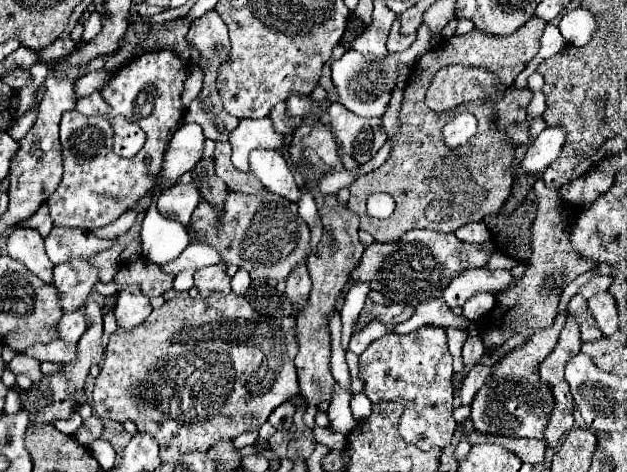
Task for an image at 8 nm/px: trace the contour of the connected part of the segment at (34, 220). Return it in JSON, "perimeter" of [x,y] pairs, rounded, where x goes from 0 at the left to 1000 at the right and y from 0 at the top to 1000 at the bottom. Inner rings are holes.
{"perimeter":[[[69,430],[69,434],[62,439],[62,447],[59,447],[53,460],[46,460],[46,464],[37,468],[37,472],[30,472],[30,481],[59,485],[69,502],[75,502],[75,498],[81,494],[81,485],[85,485],[85,472],[81,472],[81,460],[78,460],[78,439],[75,439],[75,430]]]}

